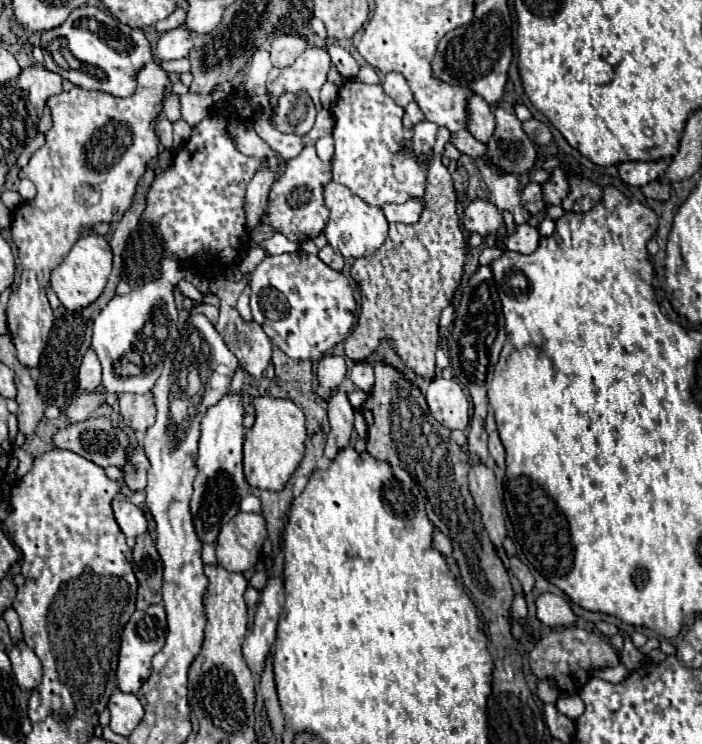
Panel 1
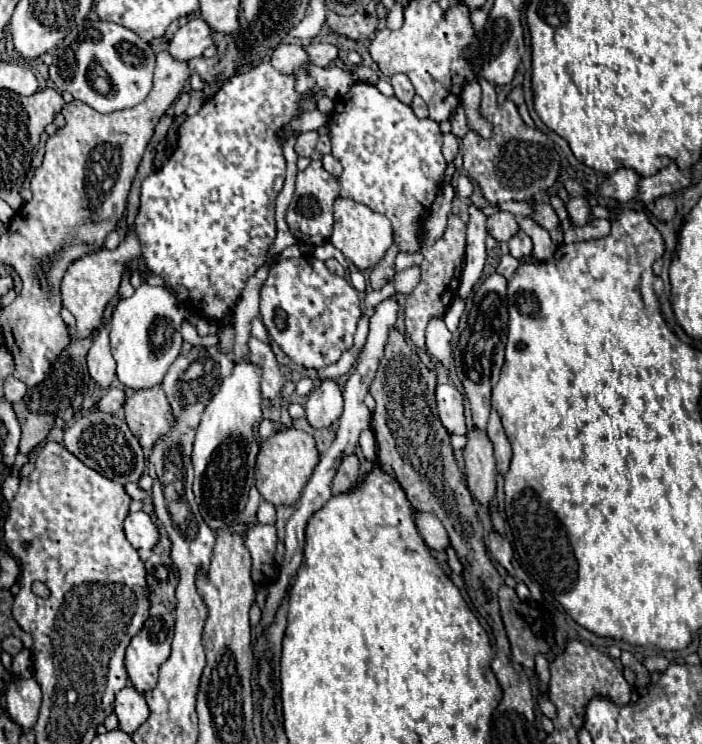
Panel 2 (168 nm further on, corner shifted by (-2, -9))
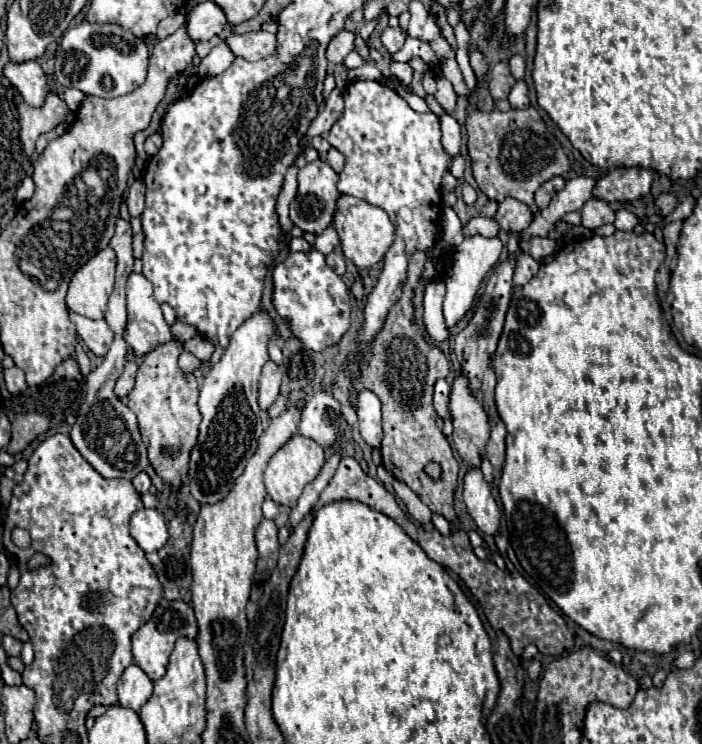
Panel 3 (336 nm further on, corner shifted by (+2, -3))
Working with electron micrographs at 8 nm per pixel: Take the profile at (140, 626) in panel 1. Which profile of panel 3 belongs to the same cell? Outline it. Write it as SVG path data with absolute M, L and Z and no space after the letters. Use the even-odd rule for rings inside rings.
M169 601L165 607L159 605L155 609L153 617L143 627L139 627L131 637L131 651L133 651L135 665L139 665L151 681L161 679L167 671L167 661L169 661L173 643L181 635L187 635L187 637L197 635L197 621L195 621L193 609L189 605L185 605L183 601Z

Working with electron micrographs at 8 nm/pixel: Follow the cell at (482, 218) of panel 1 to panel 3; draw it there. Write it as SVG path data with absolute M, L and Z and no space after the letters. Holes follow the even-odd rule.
M507 197L507 199L503 199L499 203L499 209L497 209L493 219L499 223L499 227L503 231L517 235L517 233L521 233L521 231L525 231L529 227L529 223L533 221L533 215L527 209L527 205L519 203L517 199Z

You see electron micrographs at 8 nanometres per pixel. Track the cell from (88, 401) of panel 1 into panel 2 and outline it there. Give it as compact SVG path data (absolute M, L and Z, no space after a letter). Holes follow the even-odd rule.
M111 387L105 391L105 395L99 399L99 407L107 413L117 413L125 403L125 391L119 387Z

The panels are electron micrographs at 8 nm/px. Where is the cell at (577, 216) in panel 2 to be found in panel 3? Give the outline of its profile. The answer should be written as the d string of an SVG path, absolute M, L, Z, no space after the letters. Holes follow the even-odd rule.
M589 199L583 207L581 207L581 225L587 227L587 229L595 229L599 225L605 225L605 223L613 223L615 219L615 213L613 209L601 201L601 199Z

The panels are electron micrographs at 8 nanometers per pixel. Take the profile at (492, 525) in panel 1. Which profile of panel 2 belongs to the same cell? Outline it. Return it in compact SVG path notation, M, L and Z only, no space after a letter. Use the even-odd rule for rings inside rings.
M471 427L467 431L467 445L463 449L467 485L469 491L479 499L481 505L489 505L495 495L495 457L493 445L485 431Z

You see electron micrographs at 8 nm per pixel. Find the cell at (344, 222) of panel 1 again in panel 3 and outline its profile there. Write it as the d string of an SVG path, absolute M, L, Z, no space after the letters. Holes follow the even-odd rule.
M341 195L337 199L337 213L333 219L333 227L341 239L343 255L349 261L353 261L359 269L369 269L375 263L379 263L395 239L395 227L389 215L381 207L369 205L367 201L351 195Z

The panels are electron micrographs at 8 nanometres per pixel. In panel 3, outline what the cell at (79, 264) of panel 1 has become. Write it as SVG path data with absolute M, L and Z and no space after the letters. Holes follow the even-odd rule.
M103 249L91 257L73 277L67 291L67 307L83 317L101 319L113 291L115 251Z

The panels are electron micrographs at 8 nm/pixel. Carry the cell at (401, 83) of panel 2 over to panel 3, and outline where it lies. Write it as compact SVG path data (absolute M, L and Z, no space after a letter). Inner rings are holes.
M391 63L391 75L397 77L403 85L409 85L413 69L411 69L409 63Z

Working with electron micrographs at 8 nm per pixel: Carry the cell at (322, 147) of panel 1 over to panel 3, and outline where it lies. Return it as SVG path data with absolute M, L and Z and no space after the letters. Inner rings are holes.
M329 149L329 153L327 153L327 157L325 157L325 163L327 165L331 165L337 173L341 173L343 171L343 155L337 151L337 149Z

